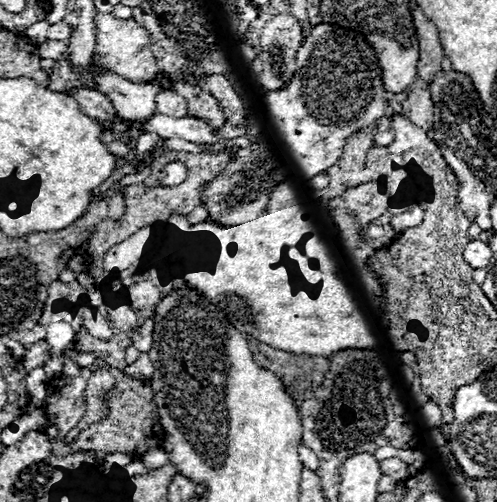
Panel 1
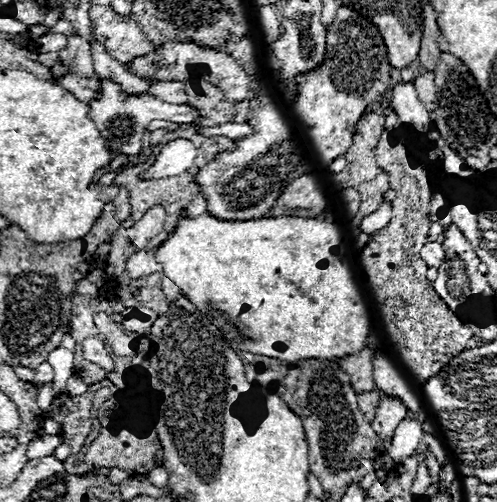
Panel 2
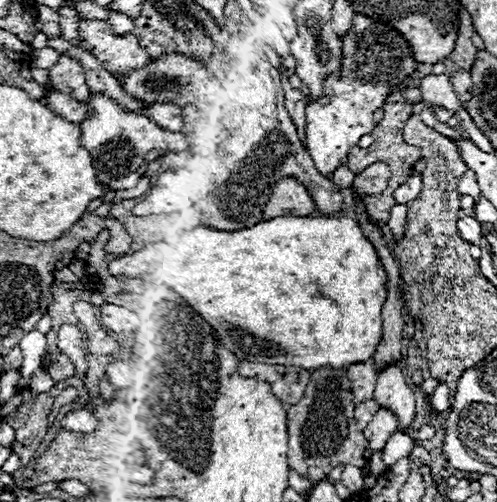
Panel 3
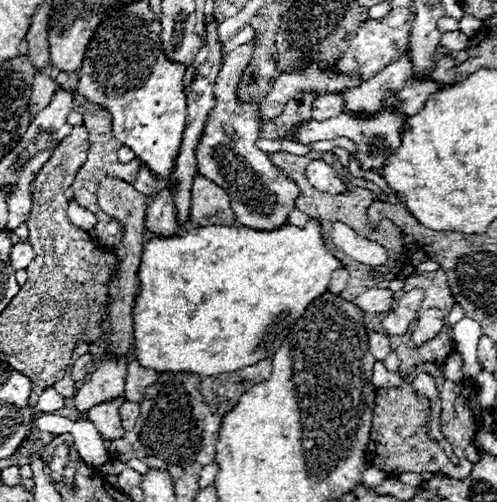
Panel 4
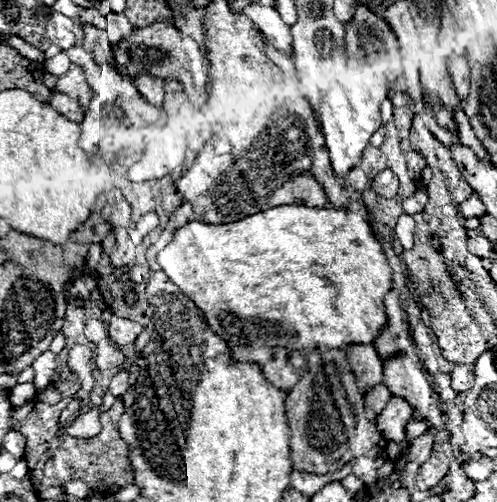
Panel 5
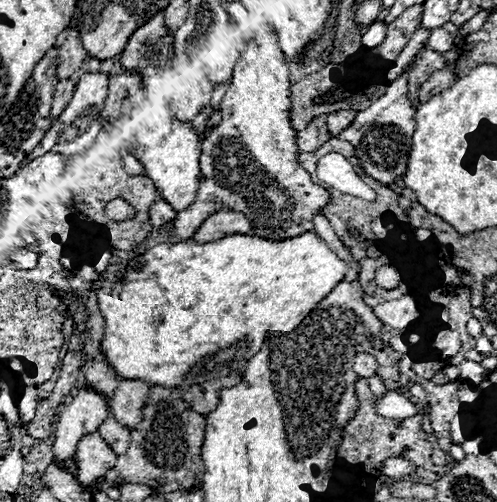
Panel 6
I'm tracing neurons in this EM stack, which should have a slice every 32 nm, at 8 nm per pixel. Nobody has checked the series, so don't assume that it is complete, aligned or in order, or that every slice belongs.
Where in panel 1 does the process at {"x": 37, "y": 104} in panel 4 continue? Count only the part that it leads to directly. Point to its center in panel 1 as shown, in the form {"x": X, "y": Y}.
{"x": 418, "y": 106}

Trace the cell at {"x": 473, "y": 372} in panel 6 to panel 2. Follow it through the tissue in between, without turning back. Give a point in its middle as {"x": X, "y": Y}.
{"x": 46, "y": 396}

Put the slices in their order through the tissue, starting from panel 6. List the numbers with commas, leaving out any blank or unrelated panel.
6, 5, 3, 2, 4, 1

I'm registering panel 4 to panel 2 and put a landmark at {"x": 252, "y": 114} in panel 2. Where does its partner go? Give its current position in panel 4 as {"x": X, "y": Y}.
{"x": 262, "y": 129}

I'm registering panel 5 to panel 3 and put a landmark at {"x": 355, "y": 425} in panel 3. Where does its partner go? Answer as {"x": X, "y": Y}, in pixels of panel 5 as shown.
{"x": 366, "y": 413}

